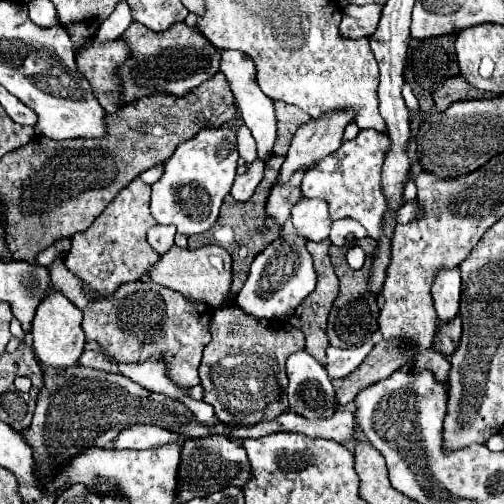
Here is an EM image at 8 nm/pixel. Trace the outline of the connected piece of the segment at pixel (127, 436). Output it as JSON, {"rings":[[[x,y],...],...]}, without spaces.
{"rings":[[[131,426],[123,432],[119,432],[119,436],[115,438],[113,446],[117,450],[145,450],[151,448],[155,444],[167,444],[171,440],[177,440],[179,444],[183,444],[185,440],[181,440],[179,436],[175,436],[173,432],[165,432],[163,428],[155,428],[155,426]]]}

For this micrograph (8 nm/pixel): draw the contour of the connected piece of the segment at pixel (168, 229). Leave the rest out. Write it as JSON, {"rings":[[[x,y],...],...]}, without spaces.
{"rings":[[[153,226],[147,234],[149,244],[155,248],[157,254],[167,252],[173,246],[173,236],[175,236],[175,226]]]}

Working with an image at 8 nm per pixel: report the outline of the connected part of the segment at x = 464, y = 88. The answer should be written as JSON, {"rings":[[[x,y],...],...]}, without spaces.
{"rings":[[[453,76],[451,80],[447,80],[433,96],[435,100],[435,106],[439,112],[447,110],[453,102],[459,102],[459,100],[473,100],[473,98],[495,98],[497,94],[493,92],[483,92],[483,90],[477,90],[473,88],[463,76]]]}

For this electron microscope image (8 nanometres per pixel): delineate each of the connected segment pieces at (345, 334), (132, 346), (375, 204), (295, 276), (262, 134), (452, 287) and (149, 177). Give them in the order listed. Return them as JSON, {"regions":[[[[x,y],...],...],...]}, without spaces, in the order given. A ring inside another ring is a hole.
{"regions":[[[[329,248],[331,264],[335,268],[335,274],[339,278],[339,296],[333,302],[331,314],[329,314],[329,324],[327,324],[327,338],[331,346],[337,348],[351,348],[363,344],[371,334],[377,330],[377,318],[379,318],[379,308],[377,300],[367,292],[367,280],[369,280],[369,266],[363,266],[361,270],[351,270],[347,260],[345,260],[347,248]]],[[[55,258],[55,262],[49,266],[51,270],[51,282],[57,292],[63,292],[73,304],[79,306],[83,312],[83,330],[87,340],[93,338],[99,342],[101,352],[109,360],[123,360],[123,362],[137,362],[147,360],[149,356],[163,354],[167,360],[169,376],[175,384],[181,388],[191,388],[199,384],[197,368],[201,362],[203,348],[209,344],[209,322],[213,318],[215,308],[211,308],[205,302],[193,302],[185,298],[183,294],[159,286],[151,280],[137,280],[123,284],[115,296],[95,296],[93,292],[87,294],[83,290],[83,282],[67,270],[63,258]],[[159,296],[163,298],[163,318],[159,322]],[[177,342],[181,346],[177,346]]],[[[361,130],[355,140],[343,142],[337,152],[317,162],[301,183],[302,197],[323,198],[329,204],[333,220],[353,218],[367,228],[371,238],[379,238],[383,232],[383,214],[387,200],[381,192],[381,166],[387,152],[387,134],[377,130]]],[[[285,234],[271,242],[249,266],[249,276],[235,298],[235,304],[249,316],[261,318],[281,318],[291,316],[295,308],[315,290],[315,270],[311,254],[305,248],[305,240],[295,234]]],[[[223,50],[223,60],[221,60],[221,72],[227,76],[233,92],[235,92],[235,102],[239,108],[239,116],[243,124],[253,132],[253,138],[257,140],[257,158],[271,158],[273,156],[273,146],[277,138],[277,118],[275,118],[275,106],[273,100],[263,96],[259,92],[259,84],[255,80],[255,64],[253,60],[239,50]]],[[[439,268],[431,286],[435,312],[439,320],[451,320],[451,316],[459,314],[459,292],[461,292],[459,268]]],[[[155,164],[155,166],[151,166],[149,170],[145,170],[145,172],[141,174],[141,180],[147,182],[147,184],[155,184],[155,182],[163,176],[163,168],[165,168],[165,164]]]]}

